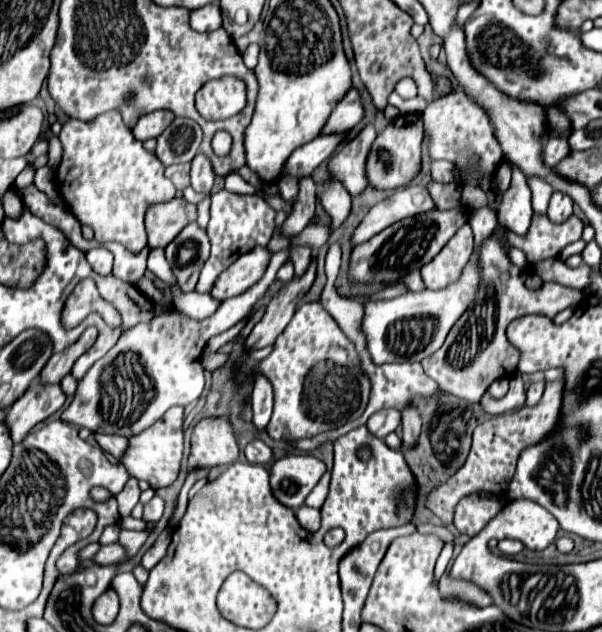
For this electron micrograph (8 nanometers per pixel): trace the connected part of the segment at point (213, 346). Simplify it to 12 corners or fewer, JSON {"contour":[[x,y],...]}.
{"contour":[[242,319],[229,331],[213,337],[205,351],[217,351],[227,341],[235,339],[248,322]]}

